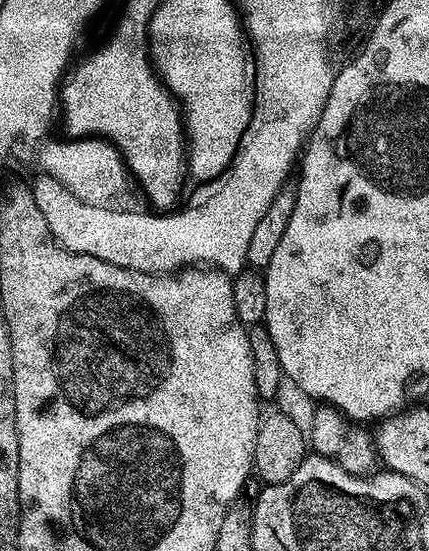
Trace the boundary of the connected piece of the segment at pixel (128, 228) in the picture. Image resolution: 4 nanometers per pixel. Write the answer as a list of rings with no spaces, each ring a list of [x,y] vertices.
[[[255,54],[256,56],[256,99],[254,100],[254,108],[250,116],[250,124],[244,133],[244,140],[240,143],[238,152],[234,156],[232,165],[228,169],[223,170],[219,176],[212,179],[210,189],[212,195],[205,200],[201,206],[192,206],[189,210],[177,209],[175,212],[163,216],[156,212],[154,220],[141,220],[137,214],[113,214],[107,210],[99,210],[92,206],[83,205],[76,198],[72,198],[72,194],[68,194],[68,190],[60,190],[60,186],[56,186],[56,182],[44,182],[44,186],[40,186],[40,204],[39,206],[48,206],[48,210],[52,210],[52,206],[56,206],[56,232],[53,234],[56,241],[61,244],[76,244],[72,242],[88,242],[86,253],[94,256],[98,260],[106,260],[110,264],[114,264],[118,268],[126,268],[127,270],[137,270],[138,272],[146,272],[147,274],[170,274],[175,275],[177,272],[185,268],[200,268],[205,264],[211,264],[215,269],[224,271],[229,276],[235,276],[248,266],[248,249],[250,248],[250,236],[254,236],[254,228],[258,225],[258,220],[262,220],[262,216],[266,213],[266,208],[270,208],[270,204],[274,200],[274,196],[278,196],[281,190],[285,189],[288,173],[293,173],[294,167],[297,165],[298,159],[301,157],[302,151],[312,134],[312,129],[318,124],[318,120],[322,116],[322,108],[326,108],[326,100],[330,96],[330,88],[336,79],[336,70],[331,57],[320,58],[320,62],[300,62],[300,58],[304,58],[304,54]]]

